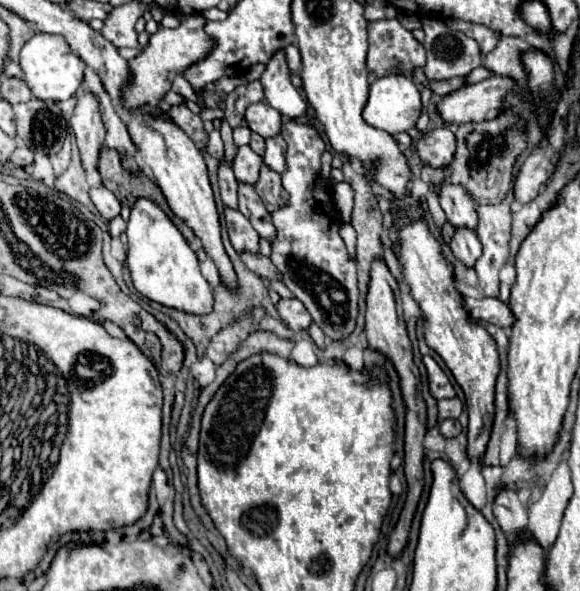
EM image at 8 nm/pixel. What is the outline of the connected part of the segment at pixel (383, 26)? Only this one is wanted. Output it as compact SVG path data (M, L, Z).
M375 20L369 22L369 52L367 52L367 70L377 72L377 76L401 72L409 76L409 72L417 66L425 66L425 48L413 38L409 30L405 30L399 20Z

